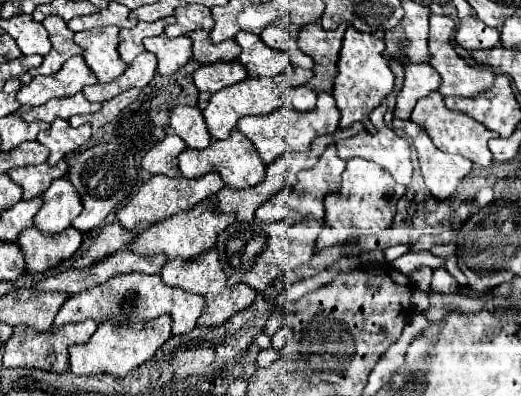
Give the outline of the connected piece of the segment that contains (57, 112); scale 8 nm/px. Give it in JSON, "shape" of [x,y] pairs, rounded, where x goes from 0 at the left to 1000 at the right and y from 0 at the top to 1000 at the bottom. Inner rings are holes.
{"shape":[[[146,232],[142,242],[131,247],[100,247],[84,268],[69,268],[58,278],[65,303],[84,303],[84,308],[104,308],[107,298],[131,303],[142,288],[169,288],[165,278],[188,278],[196,263],[188,258],[169,258],[157,232]]]}

